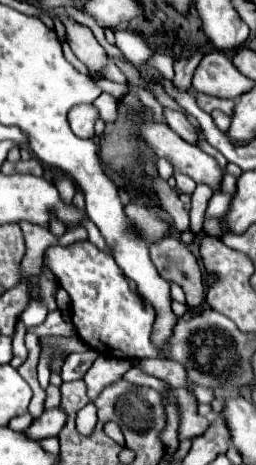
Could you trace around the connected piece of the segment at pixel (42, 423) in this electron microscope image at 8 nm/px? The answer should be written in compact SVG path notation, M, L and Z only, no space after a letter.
M52 408L52 410L44 410L44 414L40 418L36 418L28 430L24 430L26 436L32 436L36 442L40 442L42 438L52 438L58 436L58 432L62 430L66 422L66 414L60 408Z

